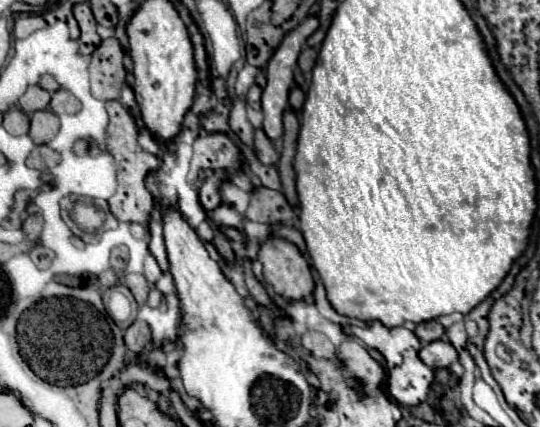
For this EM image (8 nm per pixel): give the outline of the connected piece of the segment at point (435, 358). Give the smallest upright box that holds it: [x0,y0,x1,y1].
[419,339,457,369]

